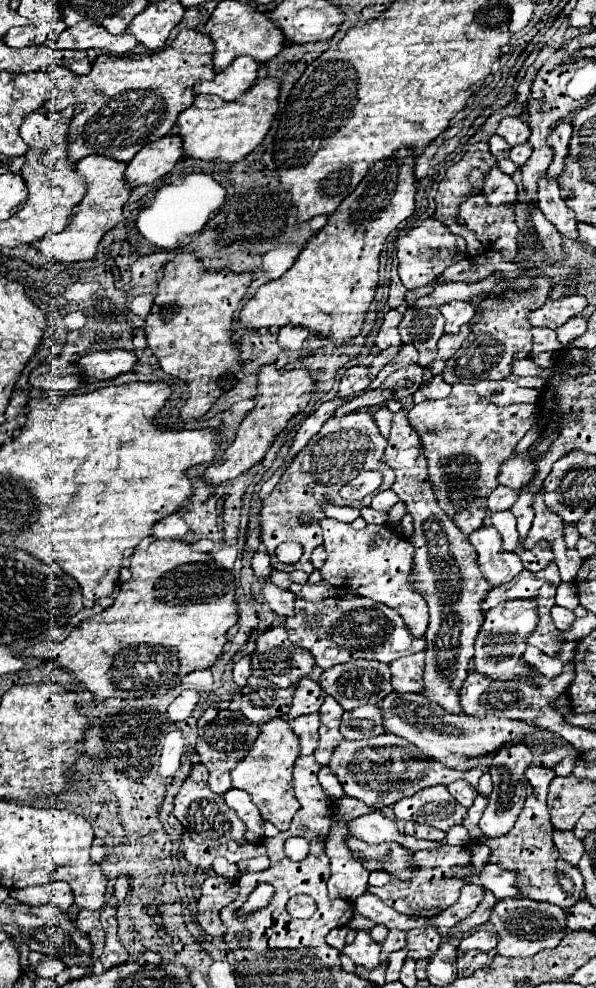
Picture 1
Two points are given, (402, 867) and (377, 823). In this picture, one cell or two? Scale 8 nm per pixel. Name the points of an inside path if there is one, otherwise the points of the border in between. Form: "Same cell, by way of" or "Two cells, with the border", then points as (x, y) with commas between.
Two cells, with the border (349, 835), (367, 843), (397, 842), (413, 853)

